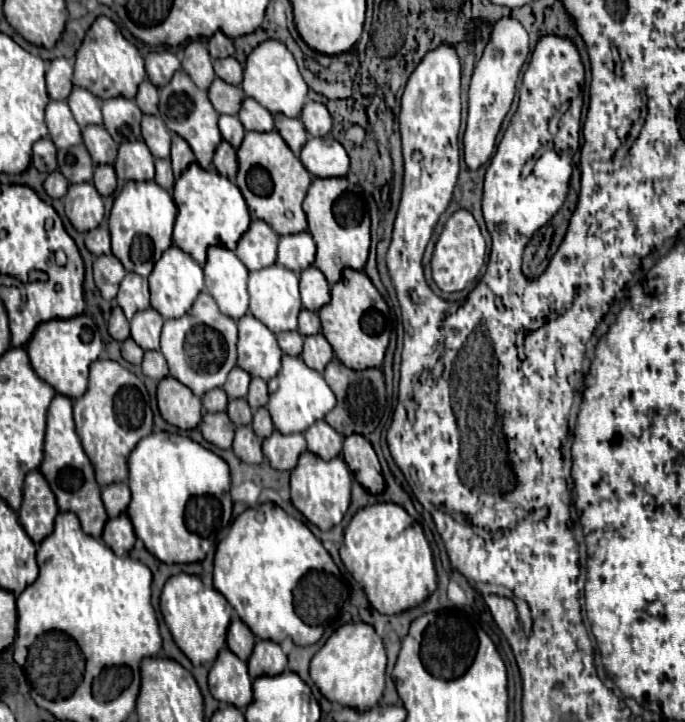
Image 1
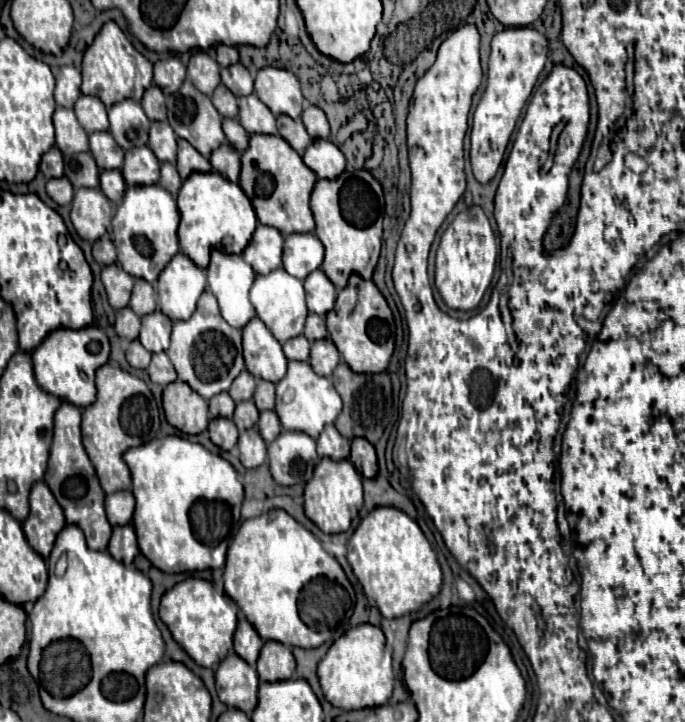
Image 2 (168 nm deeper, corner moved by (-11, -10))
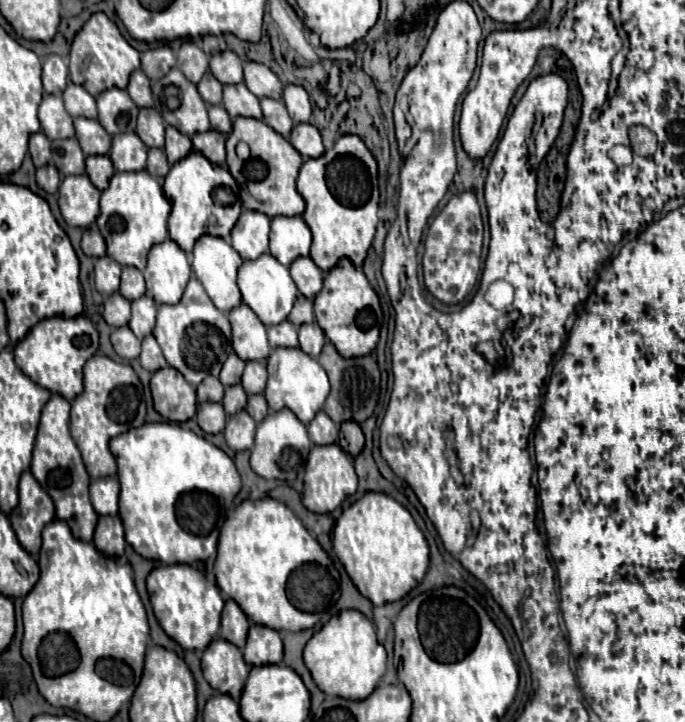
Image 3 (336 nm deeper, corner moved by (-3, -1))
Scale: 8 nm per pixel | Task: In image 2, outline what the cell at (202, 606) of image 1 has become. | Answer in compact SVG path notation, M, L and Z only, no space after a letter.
M188 578L178 582L172 590L162 596L160 620L168 626L174 640L188 652L188 656L204 666L218 668L232 648L232 638L236 630L236 604L226 594L217 594L214 585L200 578Z

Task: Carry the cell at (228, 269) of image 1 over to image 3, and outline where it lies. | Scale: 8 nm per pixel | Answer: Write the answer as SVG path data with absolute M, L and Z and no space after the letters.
M202 235L194 245L192 273L200 279L200 283L204 285L204 289L208 293L208 297L212 299L212 303L224 313L228 313L230 309L234 309L236 305L242 303L242 295L240 295L238 285L236 285L236 271L238 271L240 265L242 265L242 257L222 237Z

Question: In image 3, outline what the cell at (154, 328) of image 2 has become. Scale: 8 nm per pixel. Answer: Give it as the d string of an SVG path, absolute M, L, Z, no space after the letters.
M144 295L136 301L132 301L132 317L130 317L130 323L128 327L134 331L134 335L138 339L144 339L146 335L152 333L154 325L156 325L156 303L152 297Z

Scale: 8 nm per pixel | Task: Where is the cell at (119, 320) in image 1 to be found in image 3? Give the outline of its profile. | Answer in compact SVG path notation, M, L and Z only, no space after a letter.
M112 293L104 301L104 319L110 327L122 327L128 325L128 315L130 315L130 301L124 299L120 293Z

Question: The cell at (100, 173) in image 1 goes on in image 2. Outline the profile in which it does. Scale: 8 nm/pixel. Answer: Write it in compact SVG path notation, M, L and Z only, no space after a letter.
M120 170L102 172L100 174L100 190L104 192L104 196L108 196L108 200L118 202L126 192L126 182L122 178L122 172Z

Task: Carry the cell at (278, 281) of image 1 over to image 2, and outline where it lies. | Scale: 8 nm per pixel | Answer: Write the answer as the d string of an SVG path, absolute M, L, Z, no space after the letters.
M276 268L266 276L258 276L256 284L252 284L250 300L252 306L256 308L258 318L268 326L268 330L274 334L274 338L284 344L290 338L296 338L304 332L304 322L308 318L306 310L306 300L304 300L304 284L302 280L290 276L284 268Z

